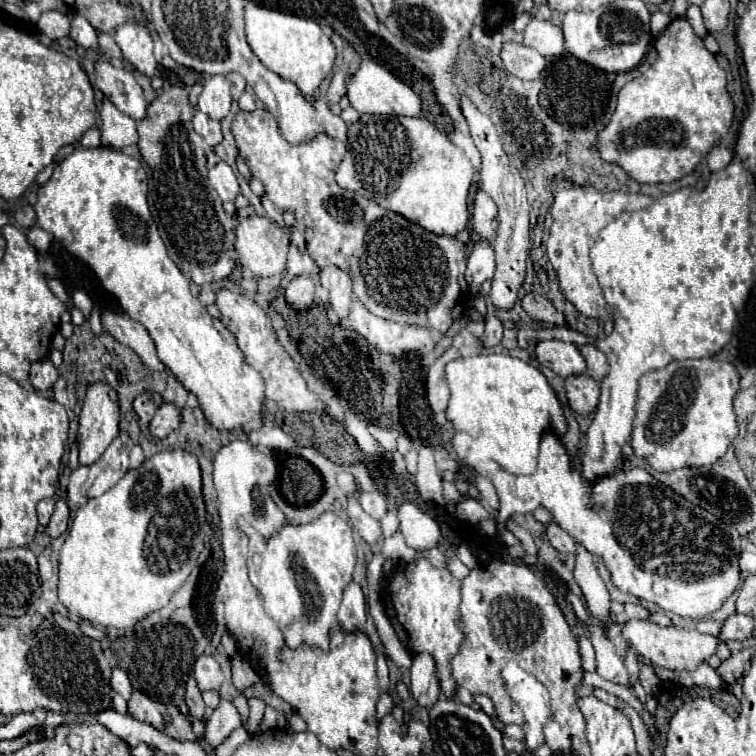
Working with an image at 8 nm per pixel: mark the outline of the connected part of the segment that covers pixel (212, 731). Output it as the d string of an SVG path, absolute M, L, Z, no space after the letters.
M220 701L218 708L204 719L204 723L206 723L204 741L212 747L218 747L230 731L234 731L236 727L242 725L238 711L228 701Z

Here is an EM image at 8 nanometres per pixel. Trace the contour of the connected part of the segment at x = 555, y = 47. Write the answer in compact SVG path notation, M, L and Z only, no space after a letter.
M532 19L524 29L524 45L536 49L544 57L556 57L564 51L562 29L550 21Z

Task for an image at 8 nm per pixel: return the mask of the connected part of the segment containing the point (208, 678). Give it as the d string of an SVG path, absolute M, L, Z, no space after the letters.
M202 653L196 657L196 663L194 663L194 679L196 679L200 691L206 691L206 689L218 691L224 681L224 673L216 659Z

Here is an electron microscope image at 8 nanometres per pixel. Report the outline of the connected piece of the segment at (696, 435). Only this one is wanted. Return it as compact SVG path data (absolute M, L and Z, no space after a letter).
M716 359L672 361L664 369L642 375L630 439L634 455L664 473L680 467L712 467L718 463L738 435L732 403L738 381L734 365Z

